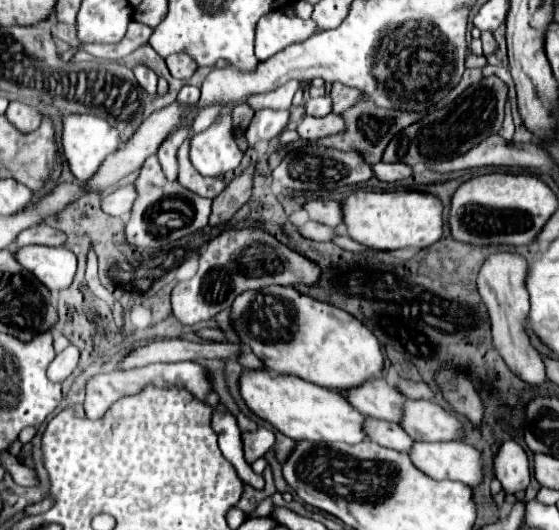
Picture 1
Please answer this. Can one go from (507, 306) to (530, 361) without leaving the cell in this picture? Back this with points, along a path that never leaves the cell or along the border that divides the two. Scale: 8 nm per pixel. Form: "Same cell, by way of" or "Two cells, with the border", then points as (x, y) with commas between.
Same cell, by way of (515, 336)

